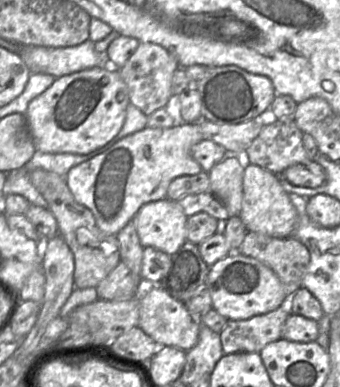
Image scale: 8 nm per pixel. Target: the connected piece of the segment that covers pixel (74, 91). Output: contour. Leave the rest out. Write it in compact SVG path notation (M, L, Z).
M93 67L55 79L49 88L29 103L25 116L38 151L88 154L119 133L129 104L128 89L119 71Z

